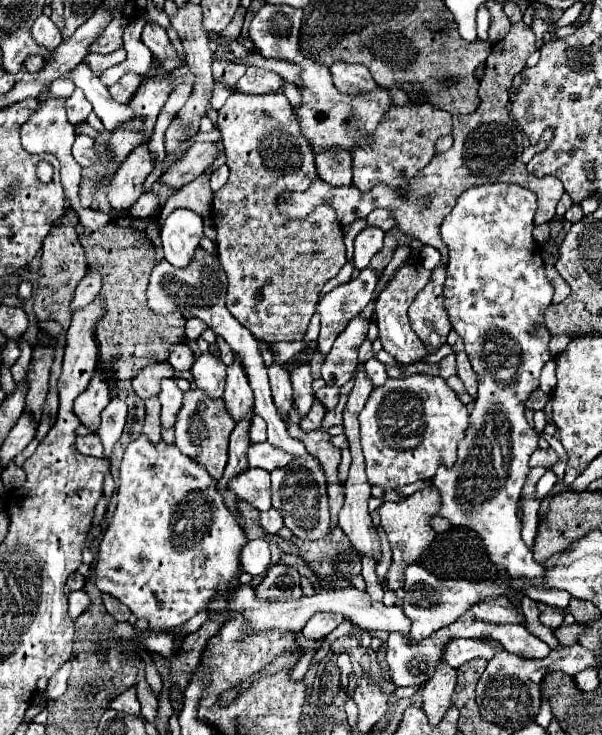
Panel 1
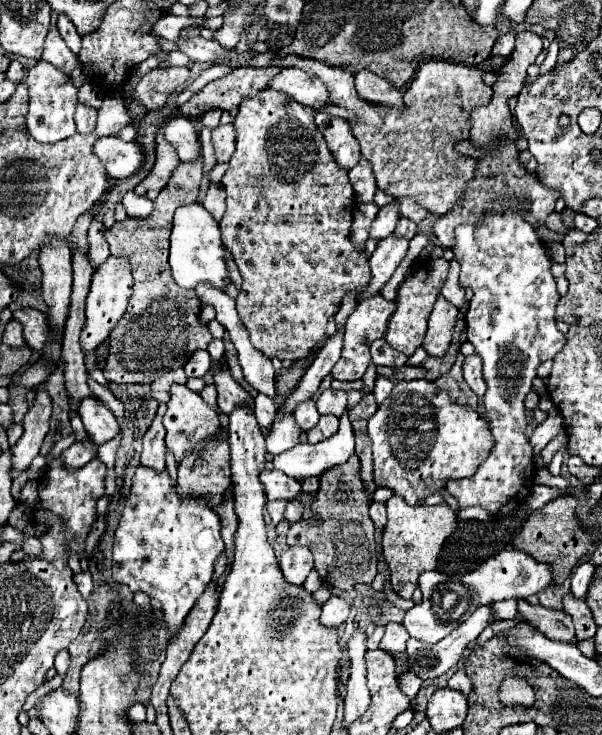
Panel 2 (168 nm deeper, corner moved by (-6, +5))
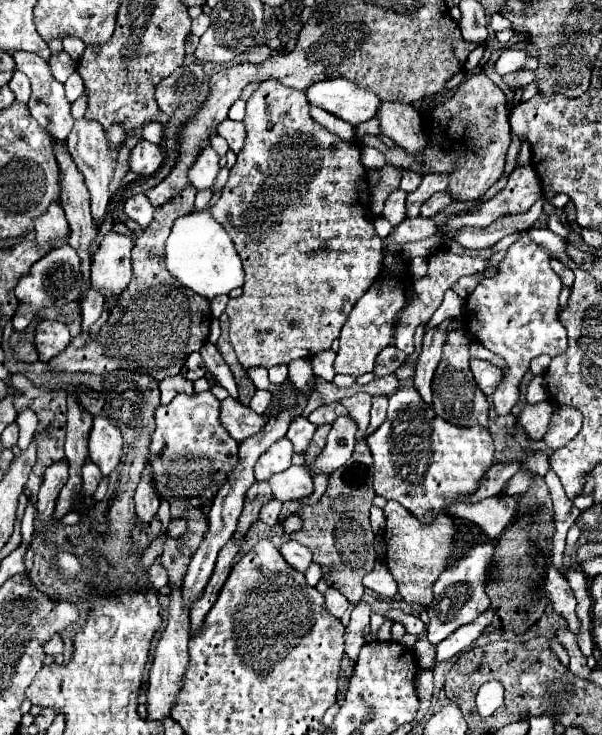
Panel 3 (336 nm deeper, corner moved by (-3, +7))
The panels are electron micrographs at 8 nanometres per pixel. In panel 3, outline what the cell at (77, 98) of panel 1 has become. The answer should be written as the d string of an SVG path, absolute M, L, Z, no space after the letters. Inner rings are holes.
M85 118L75 120L75 126L73 126L73 130L71 130L69 138L67 138L67 146L69 146L69 152L71 152L77 168L83 172L85 184L87 184L87 188L91 192L91 212L93 212L93 218L99 220L105 214L107 204L109 204L107 186L109 186L109 178L113 178L119 150L117 150L117 154L113 154L109 150L109 142L105 138L103 128L97 122L89 122Z

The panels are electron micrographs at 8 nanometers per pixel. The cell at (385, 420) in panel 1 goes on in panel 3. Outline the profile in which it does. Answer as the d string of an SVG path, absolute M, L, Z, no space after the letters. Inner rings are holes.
M405 386L403 390L389 396L387 420L375 434L367 438L367 444L375 460L375 482L373 482L375 494L383 496L385 500L399 502L423 524L431 524L439 512L447 512L451 504L459 502L459 496L475 494L481 478L495 460L493 458L495 448L489 430L481 426L459 428L445 422L435 414L433 406L421 402L421 396L413 386Z

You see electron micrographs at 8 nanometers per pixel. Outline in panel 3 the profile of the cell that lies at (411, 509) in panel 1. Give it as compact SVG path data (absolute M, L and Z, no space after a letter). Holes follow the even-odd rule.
M389 500L385 506L385 518L385 562L397 582L397 590L407 604L429 606L433 602L433 582L445 570L451 556L451 544L455 534L453 520L449 514L439 514L433 524L421 524L417 518L413 518L413 514L409 514L399 502L393 500Z

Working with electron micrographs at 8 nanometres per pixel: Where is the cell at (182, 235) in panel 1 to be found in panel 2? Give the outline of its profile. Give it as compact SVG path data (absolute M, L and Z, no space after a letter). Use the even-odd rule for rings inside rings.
M198 202L184 204L174 212L174 226L170 236L170 268L176 284L182 288L194 288L198 282L212 282L216 288L224 288L228 280L220 226Z

